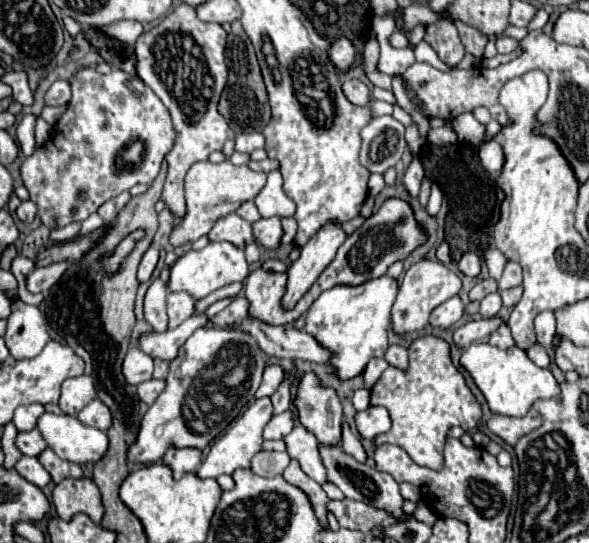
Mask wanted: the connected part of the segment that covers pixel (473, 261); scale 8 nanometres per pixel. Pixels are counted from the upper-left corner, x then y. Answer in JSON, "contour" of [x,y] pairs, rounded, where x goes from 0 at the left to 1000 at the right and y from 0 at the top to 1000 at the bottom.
{"contour":[[[789,464],[776,490],[793,508],[813,508],[813,501],[817,501],[817,475],[806,464]]]}

